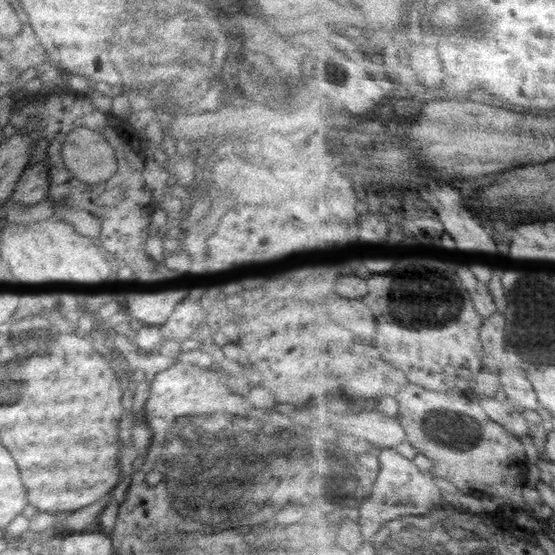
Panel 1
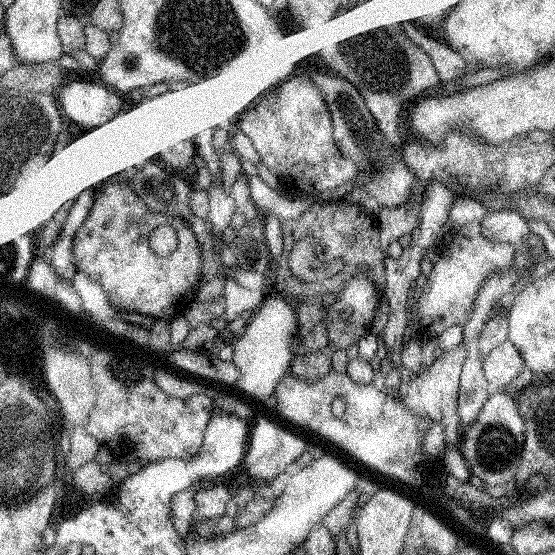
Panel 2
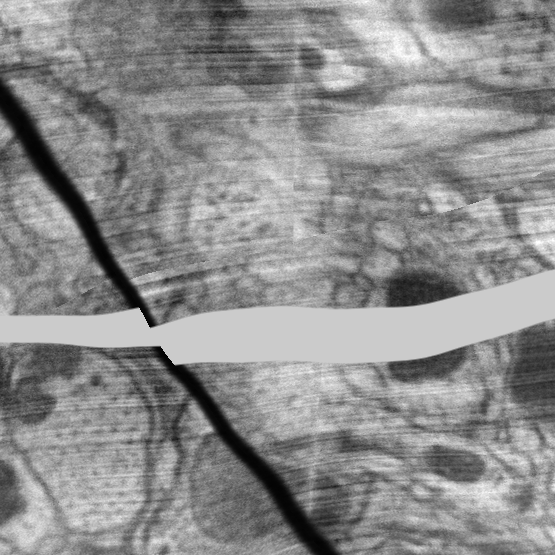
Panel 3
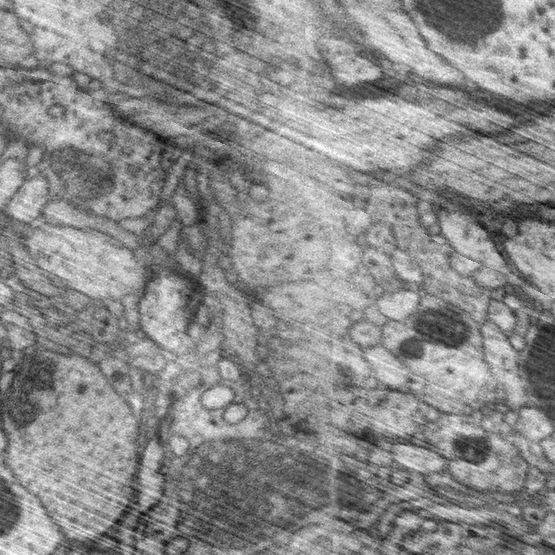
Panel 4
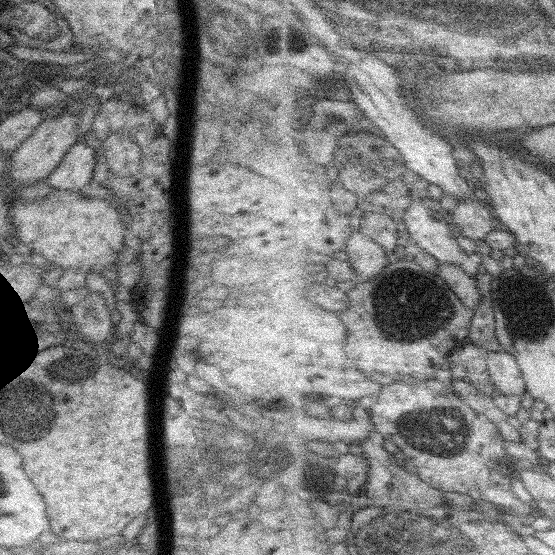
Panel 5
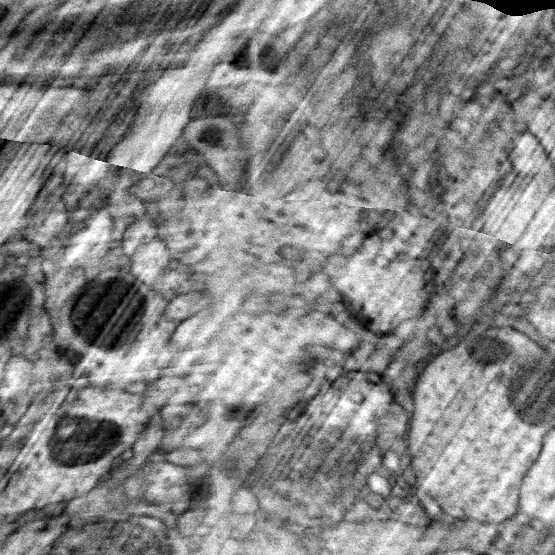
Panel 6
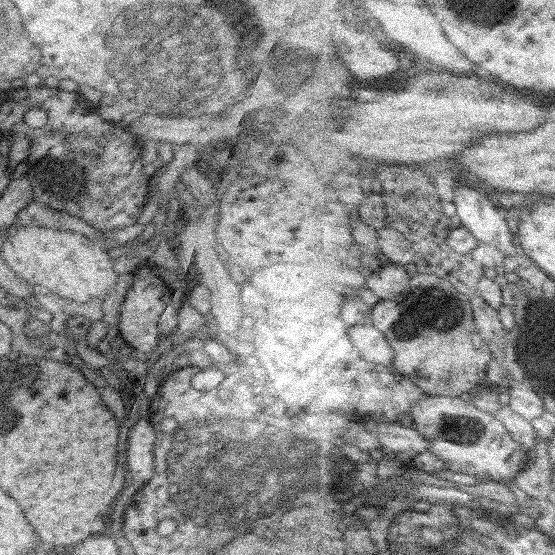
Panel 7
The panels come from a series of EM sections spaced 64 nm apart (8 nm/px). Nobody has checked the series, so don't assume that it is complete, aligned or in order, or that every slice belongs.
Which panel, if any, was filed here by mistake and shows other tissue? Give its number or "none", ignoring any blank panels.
2

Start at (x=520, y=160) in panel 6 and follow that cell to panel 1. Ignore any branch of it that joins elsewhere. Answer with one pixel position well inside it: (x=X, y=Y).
(x=32, y=187)

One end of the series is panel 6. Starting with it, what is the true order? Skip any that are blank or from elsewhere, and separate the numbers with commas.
6, 5, 1, 3, 7, 4

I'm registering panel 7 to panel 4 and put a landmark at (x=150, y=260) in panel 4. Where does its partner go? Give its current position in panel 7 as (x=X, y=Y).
(x=131, y=266)

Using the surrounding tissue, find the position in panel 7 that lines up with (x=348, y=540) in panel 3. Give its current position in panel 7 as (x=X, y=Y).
(x=364, y=511)

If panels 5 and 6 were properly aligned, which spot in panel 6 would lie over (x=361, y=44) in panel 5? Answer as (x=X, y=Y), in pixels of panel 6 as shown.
(x=178, y=62)

